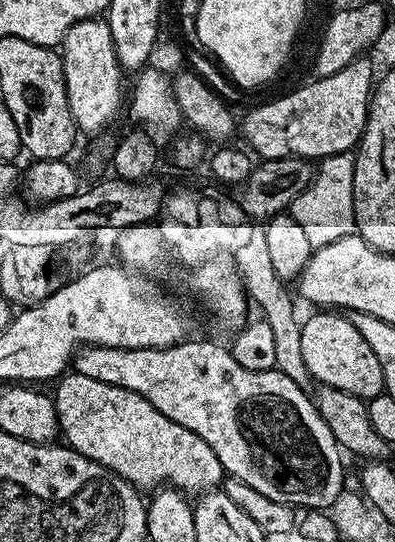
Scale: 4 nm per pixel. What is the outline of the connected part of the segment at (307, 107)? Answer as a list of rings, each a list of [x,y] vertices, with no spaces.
[[[361,58],[338,70],[338,74],[313,81],[305,88],[296,88],[277,100],[268,100],[250,109],[244,122],[242,118],[243,143],[260,160],[299,158],[319,162],[325,156],[351,152],[359,145],[368,121],[368,101],[374,87],[371,62]]]

